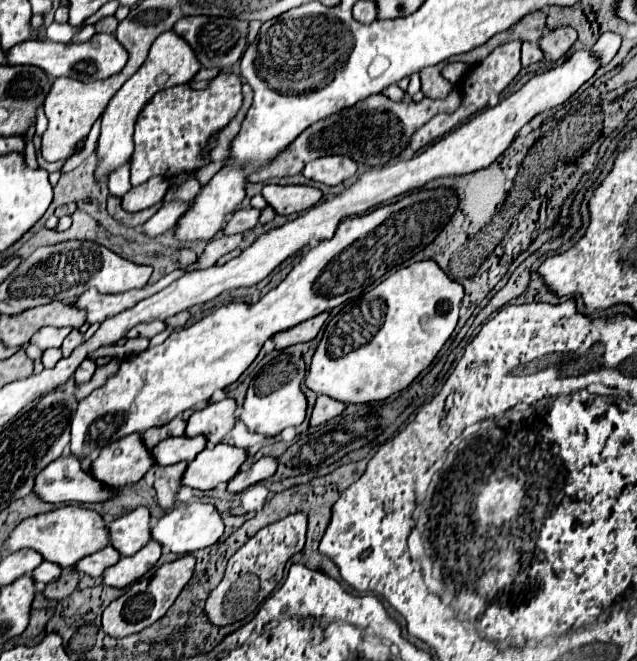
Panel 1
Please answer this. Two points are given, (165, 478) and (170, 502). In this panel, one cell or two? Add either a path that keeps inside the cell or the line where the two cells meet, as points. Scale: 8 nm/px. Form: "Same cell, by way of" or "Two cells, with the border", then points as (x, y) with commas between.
Same cell, by way of (165, 490)

